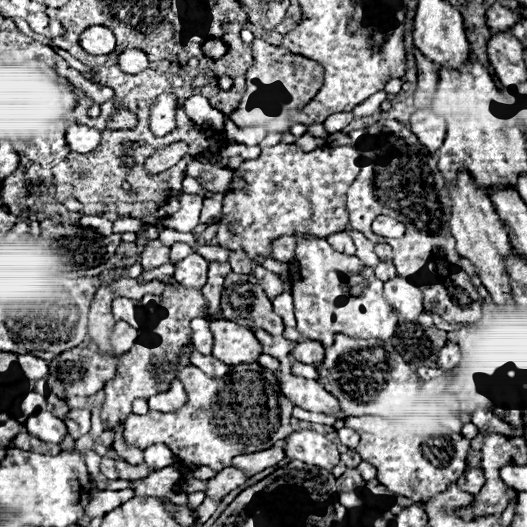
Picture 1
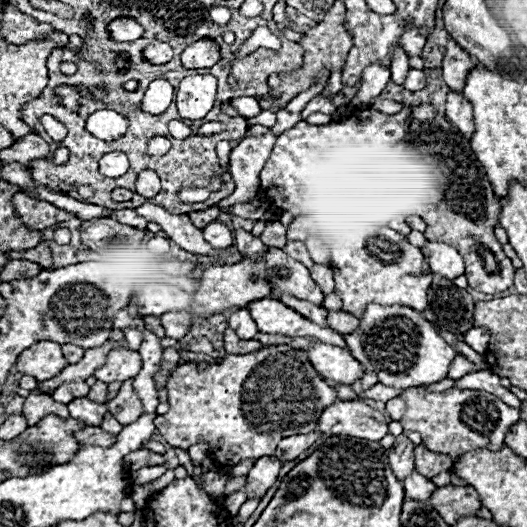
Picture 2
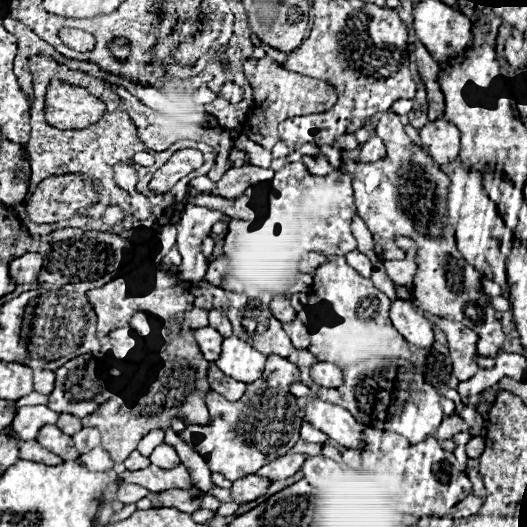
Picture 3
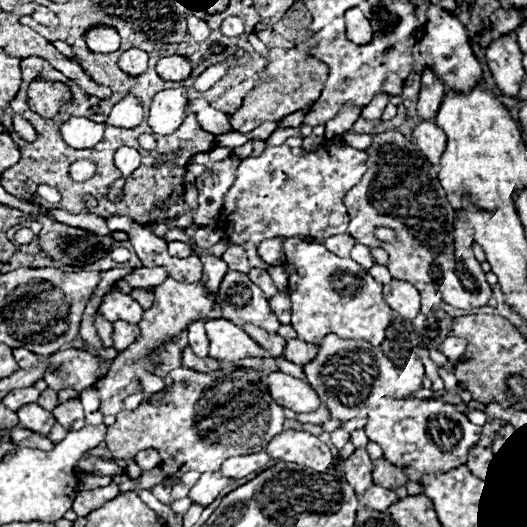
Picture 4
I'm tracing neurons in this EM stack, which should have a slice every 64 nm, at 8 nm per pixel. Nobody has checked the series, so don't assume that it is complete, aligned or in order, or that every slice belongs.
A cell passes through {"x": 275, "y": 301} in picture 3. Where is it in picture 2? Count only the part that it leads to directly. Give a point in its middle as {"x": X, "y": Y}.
{"x": 296, "y": 249}

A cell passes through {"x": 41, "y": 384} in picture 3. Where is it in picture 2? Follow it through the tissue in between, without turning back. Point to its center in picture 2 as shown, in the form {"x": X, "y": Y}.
{"x": 73, "y": 354}

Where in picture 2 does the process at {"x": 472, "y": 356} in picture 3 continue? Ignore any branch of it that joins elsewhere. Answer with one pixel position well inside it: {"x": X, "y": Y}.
{"x": 478, "y": 338}

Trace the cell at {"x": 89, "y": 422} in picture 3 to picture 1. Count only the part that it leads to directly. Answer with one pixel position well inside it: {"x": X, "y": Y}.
{"x": 143, "y": 372}

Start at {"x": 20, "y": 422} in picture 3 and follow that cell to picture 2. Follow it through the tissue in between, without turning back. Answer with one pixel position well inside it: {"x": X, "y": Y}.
{"x": 67, "y": 391}

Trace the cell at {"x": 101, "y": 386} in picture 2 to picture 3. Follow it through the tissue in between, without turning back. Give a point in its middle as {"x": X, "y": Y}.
{"x": 70, "y": 425}

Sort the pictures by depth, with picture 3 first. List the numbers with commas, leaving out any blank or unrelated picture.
3, 1, 4, 2

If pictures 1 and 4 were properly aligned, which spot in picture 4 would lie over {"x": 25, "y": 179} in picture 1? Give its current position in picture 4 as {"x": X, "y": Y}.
{"x": 25, "y": 173}

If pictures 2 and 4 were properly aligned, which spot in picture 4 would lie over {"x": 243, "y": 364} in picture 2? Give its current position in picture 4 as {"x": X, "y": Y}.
{"x": 194, "y": 381}

